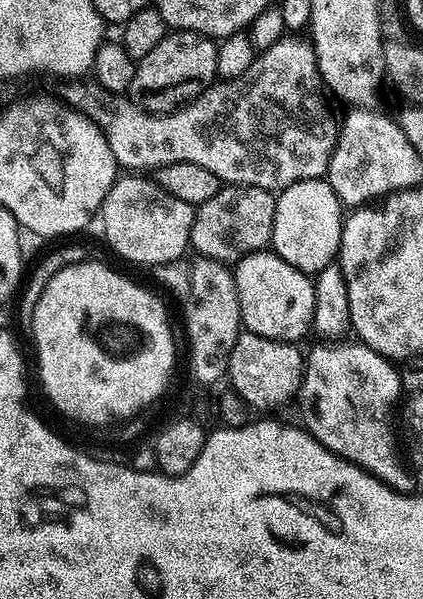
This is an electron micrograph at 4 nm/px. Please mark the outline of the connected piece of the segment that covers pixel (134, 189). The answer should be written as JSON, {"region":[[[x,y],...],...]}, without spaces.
{"region":[[[120,176],[117,177],[116,183],[110,188],[110,192],[106,192],[106,196],[104,197],[104,202],[100,205],[100,209],[98,211],[98,222],[100,218],[100,222],[104,225],[104,238],[108,241],[108,246],[113,250],[114,253],[117,254],[120,258],[125,258],[128,262],[137,262],[140,266],[164,266],[167,267],[169,264],[173,262],[179,262],[185,256],[184,253],[189,253],[190,243],[192,240],[192,225],[194,224],[194,216],[196,215],[196,211],[190,204],[186,204],[186,200],[178,200],[174,196],[170,196],[166,191],[160,189],[159,186],[153,184],[151,181],[148,182],[144,176]]]}

